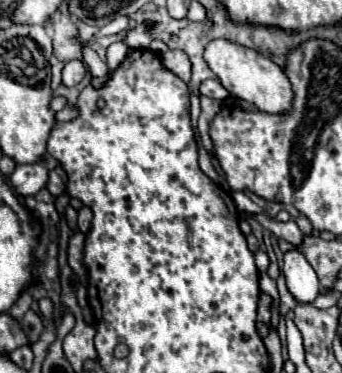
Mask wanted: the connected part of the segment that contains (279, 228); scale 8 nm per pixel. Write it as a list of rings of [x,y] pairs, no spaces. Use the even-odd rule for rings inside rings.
[[[250,214],[254,220],[258,220],[266,230],[270,230],[276,238],[284,238],[284,240],[294,244],[294,246],[300,246],[302,244],[302,238],[304,234],[300,232],[300,228],[296,226],[294,220],[288,220],[288,222],[278,222],[278,220],[272,220],[272,218],[266,218],[262,214]]]

